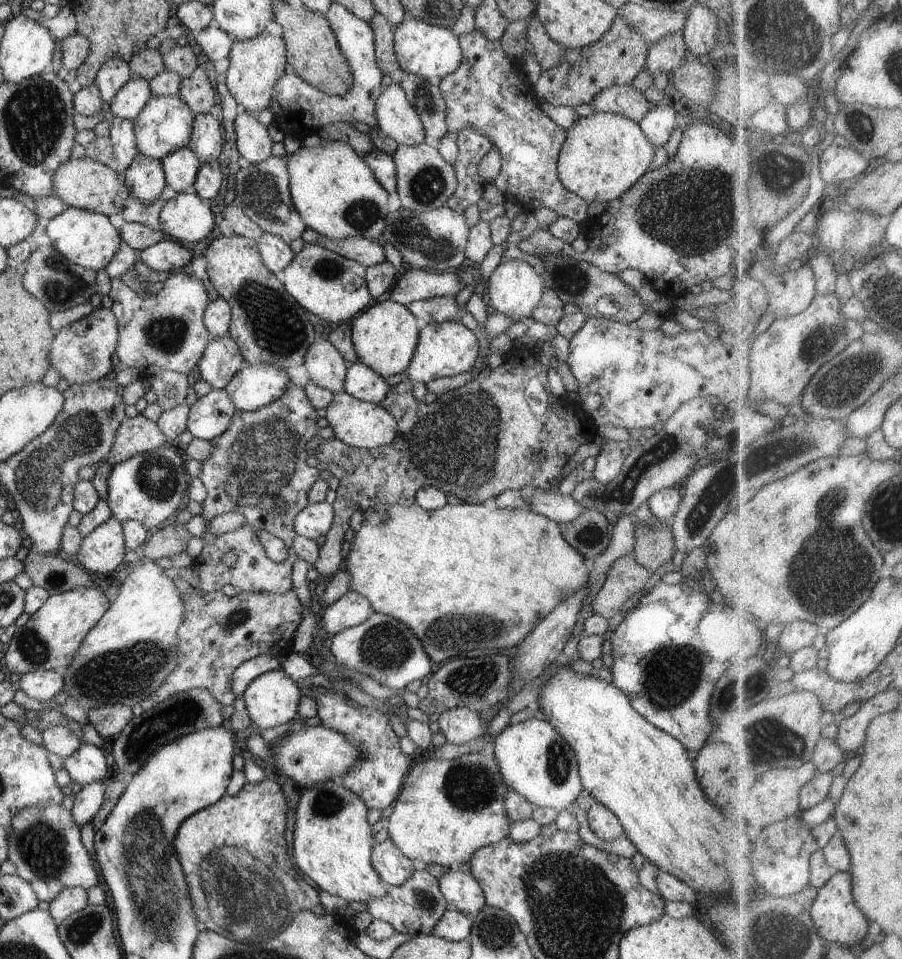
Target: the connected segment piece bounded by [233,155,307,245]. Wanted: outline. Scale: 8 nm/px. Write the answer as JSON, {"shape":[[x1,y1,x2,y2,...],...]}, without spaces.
{"shape":[[270,155,258,164,250,163,247,168,240,167,240,170,236,172,235,201,233,204,240,207,248,218,259,224,264,232,280,237,290,245,292,240,301,237,307,226,294,208,289,191,289,180,286,158,281,159]]}

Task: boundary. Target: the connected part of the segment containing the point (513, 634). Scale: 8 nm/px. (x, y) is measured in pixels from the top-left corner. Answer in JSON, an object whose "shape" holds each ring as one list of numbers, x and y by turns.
{"shape":[[378,503,375,506,366,509,363,512,366,520,358,532,353,534,350,552,346,562,347,571,351,574,352,591,363,594,370,601,374,612,382,613,399,621,402,621,412,632,416,638,422,643,422,648,430,657,437,667,439,662,444,662,452,656,458,656,462,652,468,650,476,650,476,648,497,648,503,651,505,648,518,646,528,636,545,616,548,616,556,606,558,606,566,596,577,593,587,584,591,566,576,548,570,546,567,540,561,535,559,523,540,516,526,509,498,509,488,503,463,503,463,504,446,504,441,509,429,511,420,508,414,504,405,507,396,503,389,505,386,503]]}

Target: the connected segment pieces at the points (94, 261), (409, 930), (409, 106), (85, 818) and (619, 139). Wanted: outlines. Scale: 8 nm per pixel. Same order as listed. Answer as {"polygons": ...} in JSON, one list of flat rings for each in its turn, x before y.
{"polygons":[[[68,207,49,220,45,228,51,244,64,258,72,264,95,271,105,268,124,243,118,230,110,223,109,216,76,207]],[[418,866,404,884,387,885,384,896,372,899,367,904,367,911,374,919,388,922,395,928,395,932,415,935,432,934,436,923,448,908,446,899,439,889,438,879,422,866]],[[393,82,380,93,375,115,379,129,399,145,419,145,425,142,425,128,420,115,398,83]],[[104,781,82,787,75,794,74,801,69,805,73,822,82,828,91,822,92,817,100,810,105,793]],[[596,111,589,117,580,117,567,130,567,137,557,160,557,175,560,182,571,193,589,205,594,200,610,202,624,194,646,171,655,155,655,146,646,138,636,121,614,113]]]}

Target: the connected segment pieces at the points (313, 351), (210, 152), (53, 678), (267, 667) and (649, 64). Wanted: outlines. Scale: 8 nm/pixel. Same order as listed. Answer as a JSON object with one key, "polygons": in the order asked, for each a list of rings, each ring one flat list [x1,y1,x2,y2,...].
{"polygons":[[[328,340,314,342,306,351,303,364,316,386,333,393,344,392,350,362]],[[210,113,195,115,188,147,199,156,201,164,216,161,222,151,225,151,223,146,226,141,222,138,220,126,222,123]],[[37,670,23,673,15,685,30,698,45,702,52,700,65,689,65,678,57,671]],[[279,654,271,655,260,655,253,659,243,662,237,669,232,673,231,676,231,690,235,692,235,695,242,696,244,690,252,680,262,673,271,671,272,669,280,668]],[[683,31,667,34,656,44,649,45,645,71,652,74,655,72,667,72,668,74,687,57,688,52,683,39]]]}

